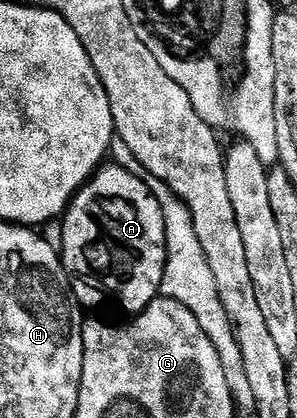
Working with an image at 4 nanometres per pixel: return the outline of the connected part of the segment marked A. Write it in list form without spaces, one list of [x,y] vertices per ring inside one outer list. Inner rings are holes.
[[[100,166],[88,179],[62,216],[61,258],[76,280],[84,279],[99,291],[91,299],[93,306],[112,303],[127,317],[134,317],[151,305],[163,285],[167,268],[165,207],[133,172],[107,166]]]

